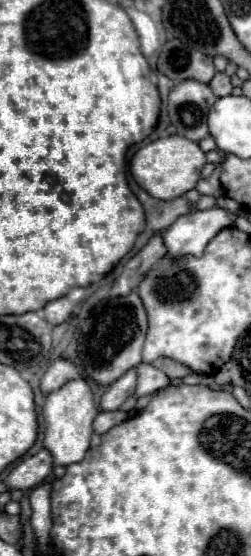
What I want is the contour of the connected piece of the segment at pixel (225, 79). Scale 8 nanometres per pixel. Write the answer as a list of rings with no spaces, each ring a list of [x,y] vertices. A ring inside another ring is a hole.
[[[216,72],[216,76],[210,80],[210,86],[214,90],[214,94],[220,98],[224,94],[232,92],[232,84],[230,84],[230,76],[226,76],[224,72]]]

